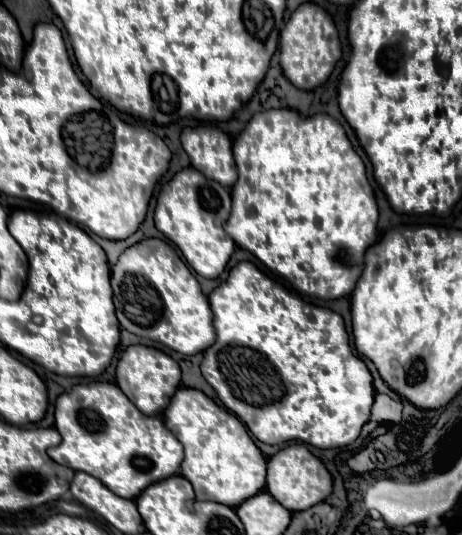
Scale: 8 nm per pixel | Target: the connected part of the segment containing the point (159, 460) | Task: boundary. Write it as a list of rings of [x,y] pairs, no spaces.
[[[109,382],[77,384],[73,386],[71,392],[61,394],[55,404],[55,428],[59,430],[63,440],[59,446],[47,450],[49,458],[55,460],[57,464],[95,476],[111,492],[115,492],[121,498],[135,500],[149,484],[179,474],[179,468],[183,462],[183,446],[163,426],[163,420],[157,416],[147,418],[145,414],[139,414],[139,410],[129,402],[129,398],[119,390],[119,386]]]

